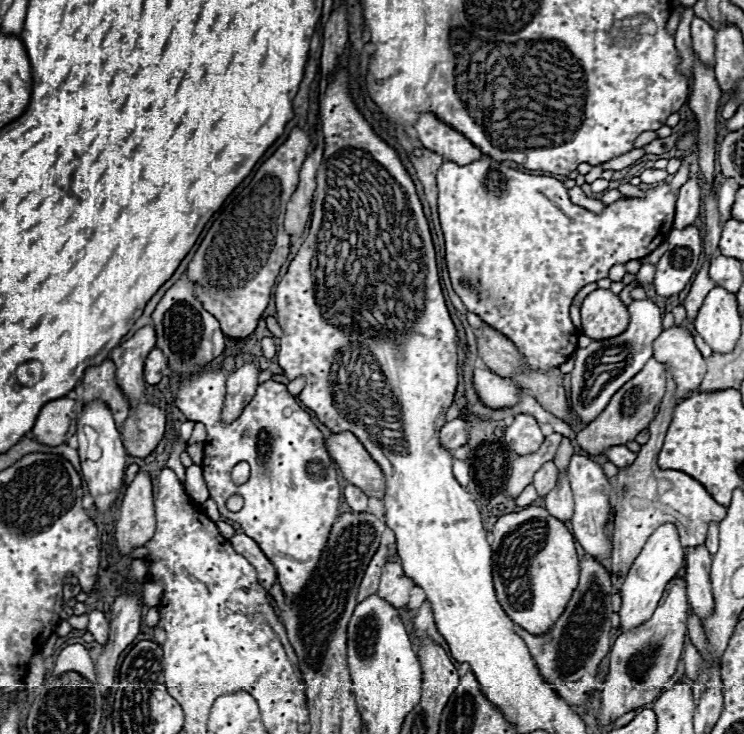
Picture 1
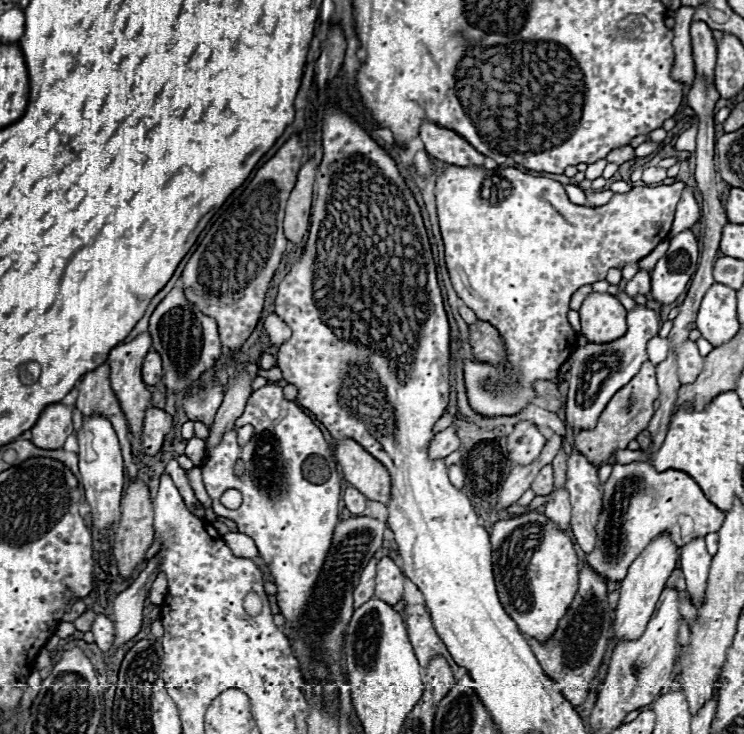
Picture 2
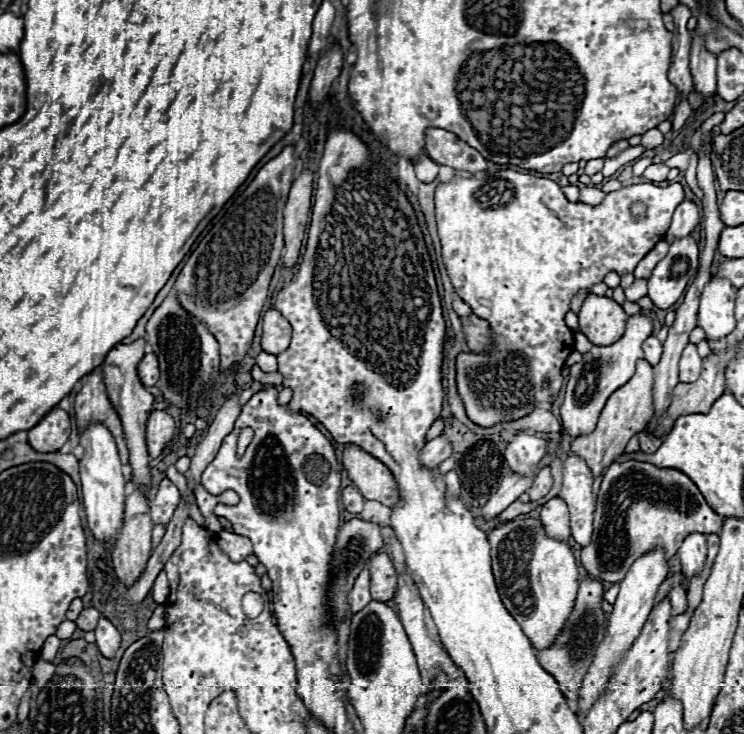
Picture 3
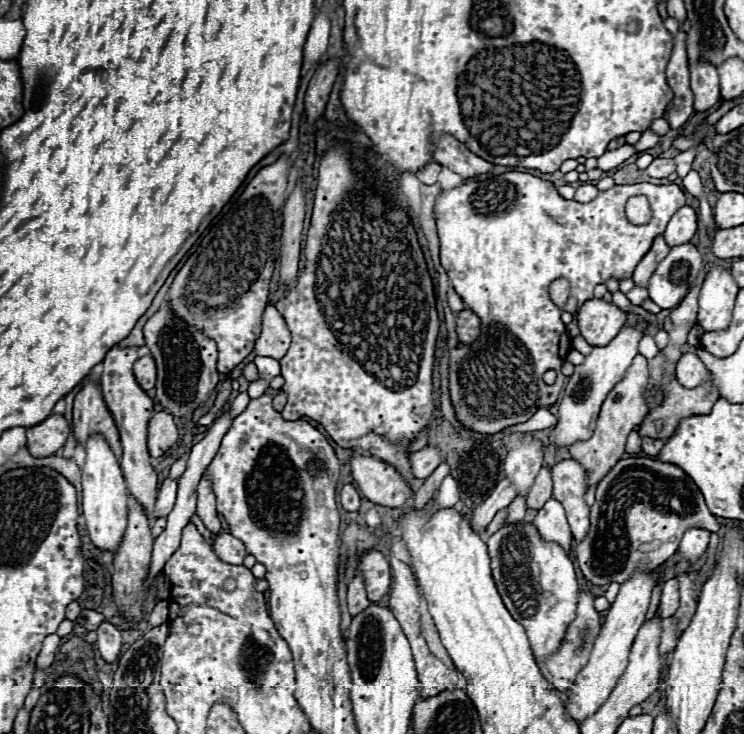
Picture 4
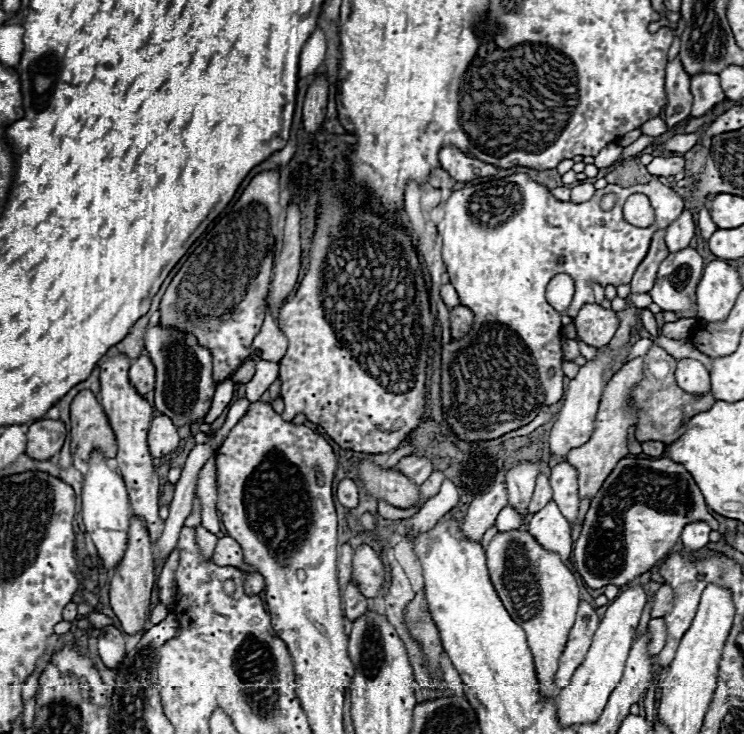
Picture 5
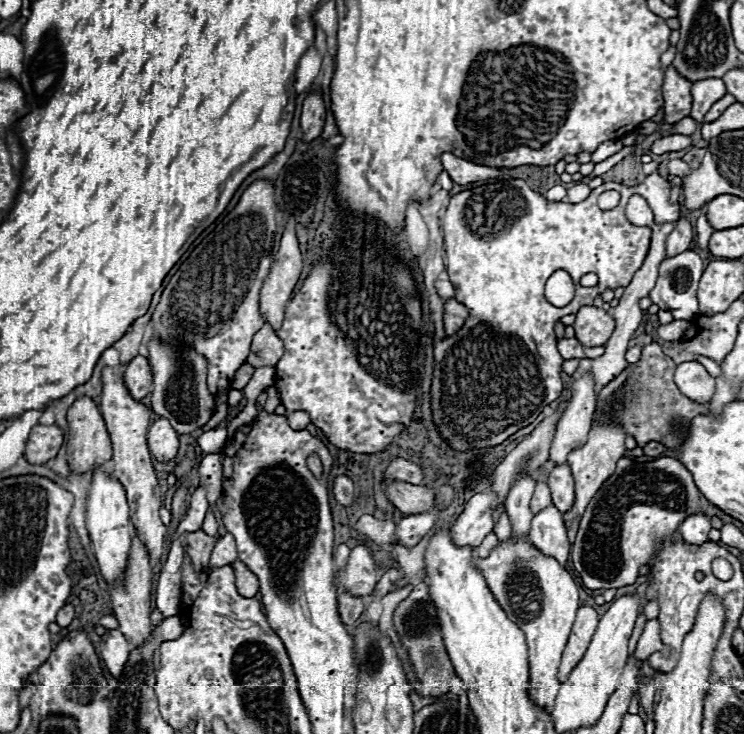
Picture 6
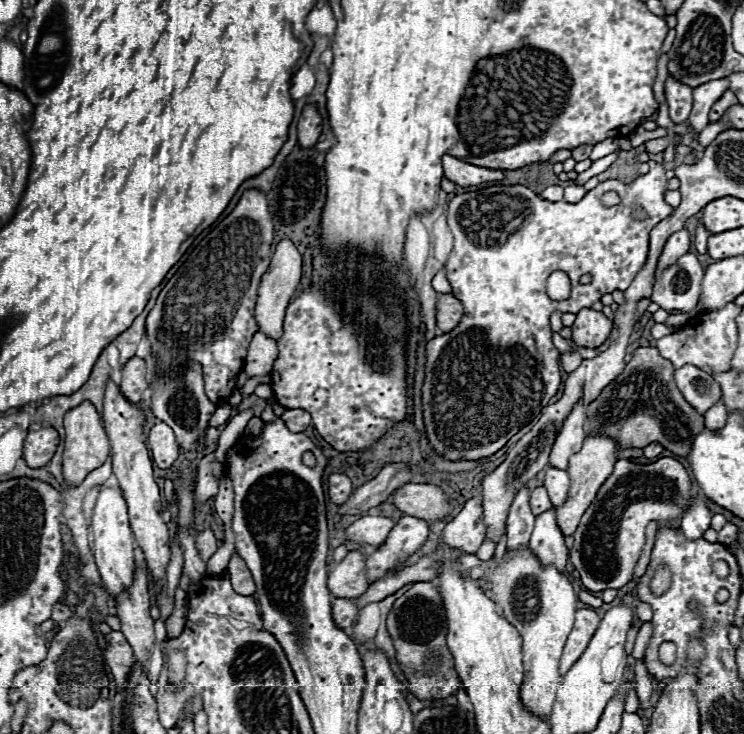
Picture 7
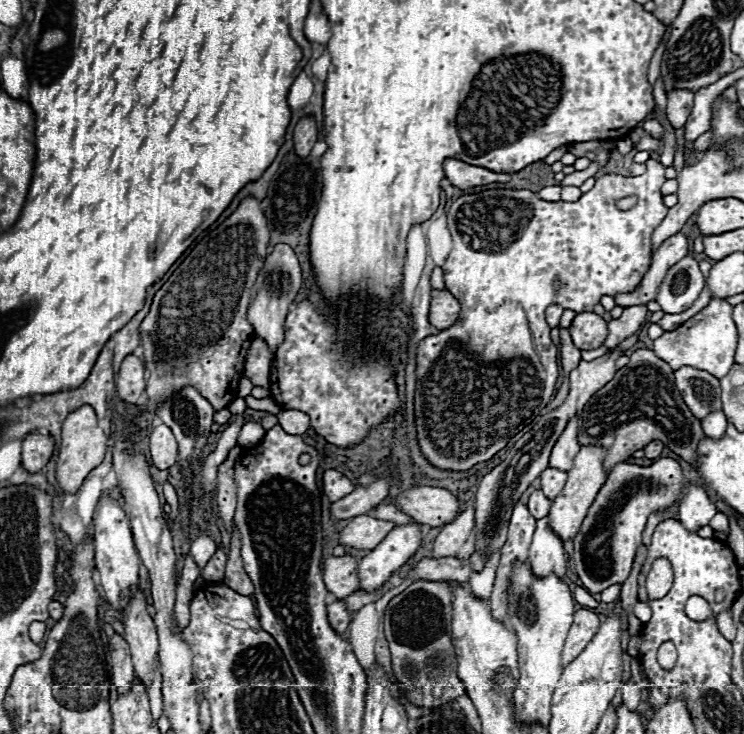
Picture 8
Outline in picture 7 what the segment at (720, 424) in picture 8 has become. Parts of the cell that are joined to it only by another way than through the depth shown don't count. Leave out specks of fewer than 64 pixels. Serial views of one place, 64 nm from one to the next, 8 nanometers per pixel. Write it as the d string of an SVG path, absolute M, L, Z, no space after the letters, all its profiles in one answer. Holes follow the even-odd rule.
M720 400L716 406L712 406L706 414L704 414L704 426L708 430L720 430L724 424L726 424L726 408L724 408L724 402Z

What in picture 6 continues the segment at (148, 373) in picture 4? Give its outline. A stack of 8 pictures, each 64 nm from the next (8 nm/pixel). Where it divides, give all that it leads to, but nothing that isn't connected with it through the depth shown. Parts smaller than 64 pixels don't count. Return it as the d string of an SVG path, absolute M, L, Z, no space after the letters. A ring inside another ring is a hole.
M136 356L128 362L124 372L124 384L134 400L142 400L148 392L152 392L152 372L144 356Z

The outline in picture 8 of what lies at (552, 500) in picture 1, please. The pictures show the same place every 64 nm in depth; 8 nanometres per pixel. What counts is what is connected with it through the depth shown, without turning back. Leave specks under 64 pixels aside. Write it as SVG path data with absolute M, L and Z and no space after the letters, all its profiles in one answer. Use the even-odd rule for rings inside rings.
M548 518L536 522L528 562L532 574L538 574L538 578L546 578L546 574L558 574L558 578L566 576L566 552L560 538L548 528Z

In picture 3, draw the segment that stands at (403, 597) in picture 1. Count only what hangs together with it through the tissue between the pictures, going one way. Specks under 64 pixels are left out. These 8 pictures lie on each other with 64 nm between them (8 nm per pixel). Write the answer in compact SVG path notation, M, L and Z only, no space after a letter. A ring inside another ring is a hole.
M376 554L368 560L370 570L370 596L378 602L388 602L394 598L398 574L392 566L392 560L388 554Z

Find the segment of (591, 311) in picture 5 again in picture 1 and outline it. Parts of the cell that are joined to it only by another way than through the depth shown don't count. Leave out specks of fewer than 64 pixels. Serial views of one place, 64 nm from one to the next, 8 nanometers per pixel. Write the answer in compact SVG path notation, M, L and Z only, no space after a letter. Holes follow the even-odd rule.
M610 290L590 292L582 302L580 314L582 334L592 340L614 338L614 334L622 334L622 330L626 330L630 322L628 308Z

